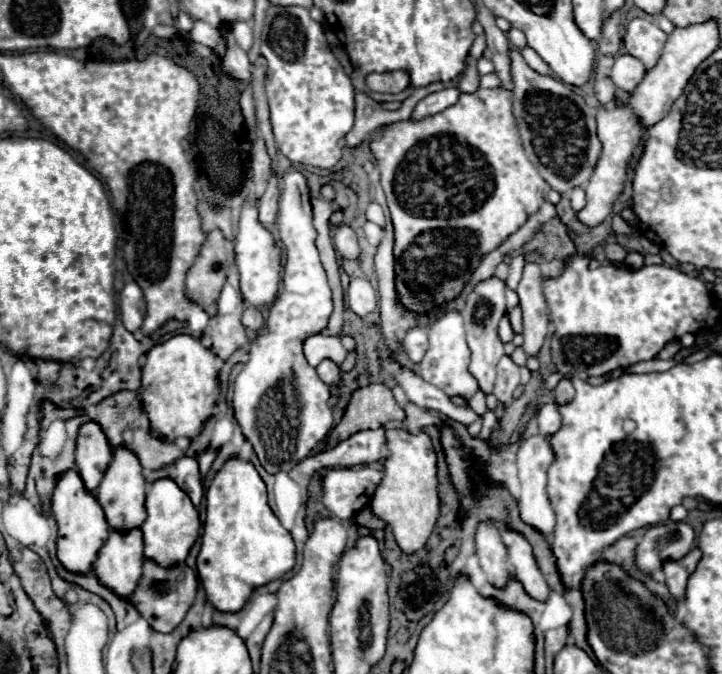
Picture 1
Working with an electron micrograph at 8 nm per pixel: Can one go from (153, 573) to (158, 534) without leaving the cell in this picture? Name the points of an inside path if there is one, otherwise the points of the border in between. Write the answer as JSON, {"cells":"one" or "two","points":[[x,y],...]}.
{"cells":"two","points":[[145,558],[153,559],[154,561],[156,561],[156,563],[162,565],[162,567],[171,567],[172,565],[177,565],[178,563],[184,562]]}

